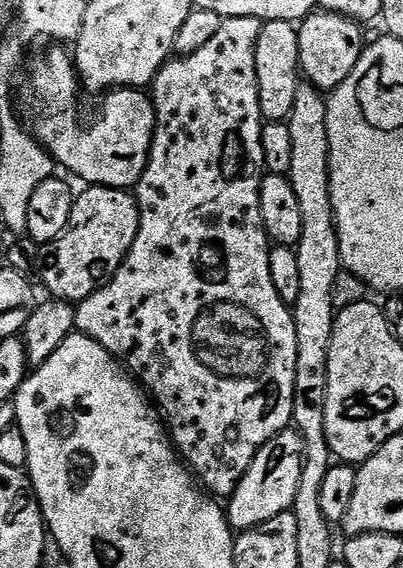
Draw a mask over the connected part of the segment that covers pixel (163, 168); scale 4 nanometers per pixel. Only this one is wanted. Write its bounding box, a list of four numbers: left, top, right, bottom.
[75,18,297,496]

